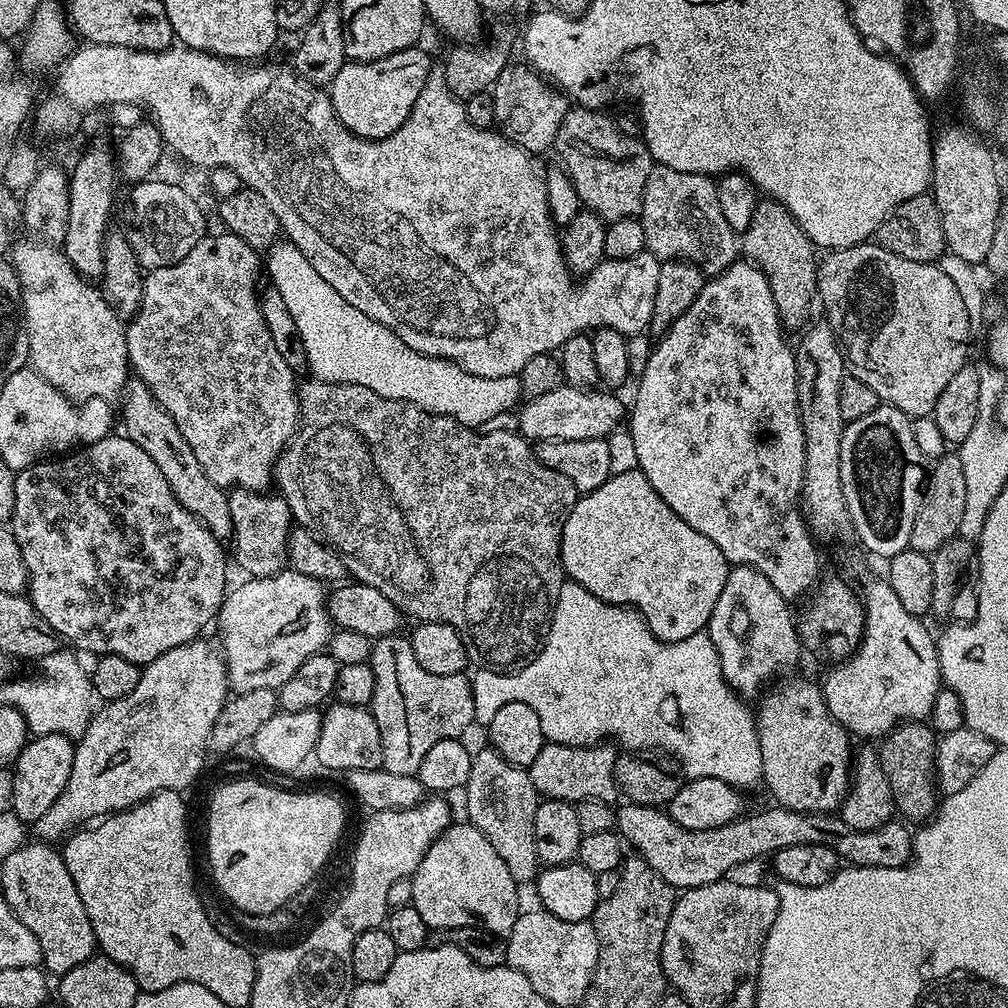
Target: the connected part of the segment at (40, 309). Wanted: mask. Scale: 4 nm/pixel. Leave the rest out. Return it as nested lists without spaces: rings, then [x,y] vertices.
[[[17,239],[10,248],[10,263],[20,283],[31,367],[73,402],[112,402],[130,379],[125,321],[108,305],[103,291],[74,270],[59,247],[35,239]]]

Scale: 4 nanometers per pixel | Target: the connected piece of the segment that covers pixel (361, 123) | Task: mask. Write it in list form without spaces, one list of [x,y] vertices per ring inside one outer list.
[[[417,46],[386,58],[345,62],[338,70],[338,78],[330,85],[332,105],[336,116],[355,136],[381,140],[406,122],[418,94],[428,85],[428,75],[434,71],[431,58],[422,49]]]

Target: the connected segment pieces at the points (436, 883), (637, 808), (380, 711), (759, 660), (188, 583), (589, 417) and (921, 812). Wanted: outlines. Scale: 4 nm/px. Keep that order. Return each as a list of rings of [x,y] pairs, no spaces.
[[[453,822],[426,850],[418,870],[413,872],[411,904],[422,914],[429,929],[485,928],[507,938],[522,911],[516,879],[506,870],[498,850],[486,842],[486,834],[467,822]]]
[[[624,802],[621,805],[621,808],[617,807],[615,809],[615,831],[631,847],[632,844],[636,847],[633,849],[635,849],[638,855],[673,890],[697,888],[698,886],[706,886],[715,880],[725,879],[731,873],[728,872],[731,868],[736,868],[739,864],[748,864],[751,860],[758,859],[759,856],[771,857],[778,850],[782,850],[786,846],[825,844],[836,851],[836,855],[840,857],[841,861],[857,868],[900,868],[912,859],[912,838],[914,832],[900,818],[887,820],[882,826],[874,830],[854,830],[850,826],[846,826],[846,822],[842,822],[839,815],[836,814],[829,814],[827,812],[792,812],[788,808],[771,806],[772,808],[764,808],[761,812],[750,813],[751,811],[749,811],[747,814],[741,815],[739,820],[732,820],[726,826],[718,826],[710,830],[686,830],[686,826],[678,826],[678,822],[671,820],[668,817],[667,811],[660,808],[651,808],[645,804],[633,804],[631,802]]]
[[[400,635],[379,637],[372,645],[374,698],[370,711],[382,738],[383,768],[390,774],[415,776],[434,742],[463,737],[463,732],[473,727],[474,694],[471,679],[464,672],[435,676],[422,670],[414,658],[411,639]]]
[[[745,564],[729,567],[726,586],[722,586],[722,594],[714,606],[714,614],[710,614],[706,631],[710,642],[714,642],[714,650],[718,652],[718,662],[722,666],[724,680],[737,696],[749,698],[748,696],[757,695],[756,697],[759,697],[760,687],[767,680],[774,679],[779,672],[790,671],[799,662],[802,645],[800,636],[796,633],[794,612],[792,616],[788,608],[791,608],[789,601],[785,600],[784,595],[778,590],[774,590],[766,574]]]
[[[110,434],[93,444],[85,444],[83,448],[75,449],[59,458],[49,458],[38,464],[31,464],[15,473],[14,482],[17,498],[14,503],[10,530],[22,550],[22,558],[28,571],[27,595],[36,608],[36,612],[52,627],[57,637],[69,640],[73,649],[81,648],[91,654],[118,654],[138,665],[154,662],[166,650],[174,650],[183,644],[189,644],[197,639],[208,623],[217,619],[220,607],[226,595],[228,584],[228,564],[226,548],[221,541],[190,510],[186,510],[174,498],[174,490],[170,490],[170,482],[162,478],[162,470],[154,466],[150,454],[142,450],[142,446],[134,446],[134,442],[123,434]]]
[[[561,384],[547,394],[528,400],[519,409],[517,429],[530,442],[539,441],[592,441],[611,437],[619,422],[626,416],[626,406],[606,390],[582,389]]]
[[[909,720],[893,728],[879,741],[878,751],[882,762],[882,774],[890,782],[890,794],[894,794],[897,813],[905,821],[927,822],[938,807],[936,786],[936,742],[938,736],[931,723]]]

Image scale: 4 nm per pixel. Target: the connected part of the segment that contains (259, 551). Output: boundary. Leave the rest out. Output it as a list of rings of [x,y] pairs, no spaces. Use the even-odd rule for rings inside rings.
[[[233,488],[228,492],[230,506],[230,556],[248,578],[266,578],[285,571],[288,562],[288,535],[294,521],[290,506],[286,506],[283,496],[267,491],[251,492],[245,488]]]

